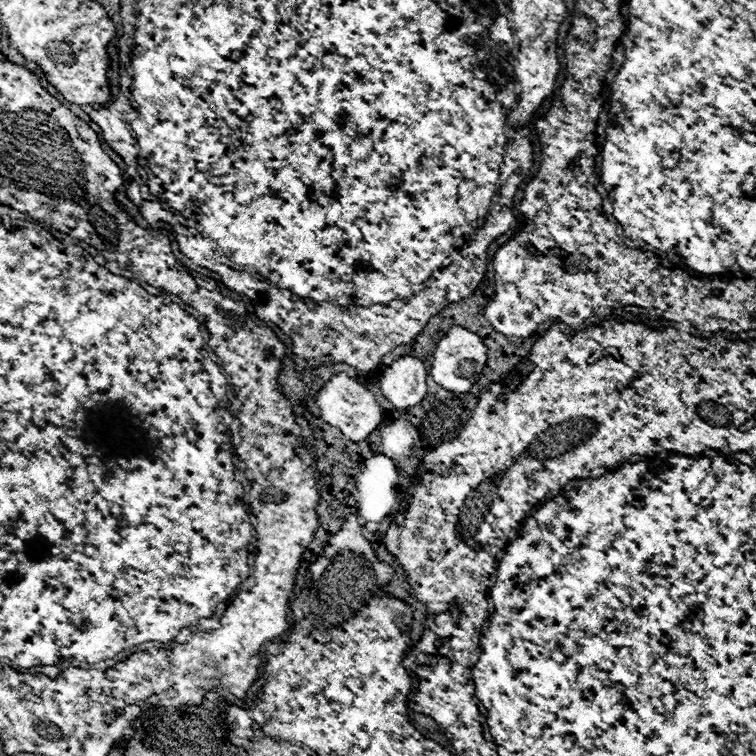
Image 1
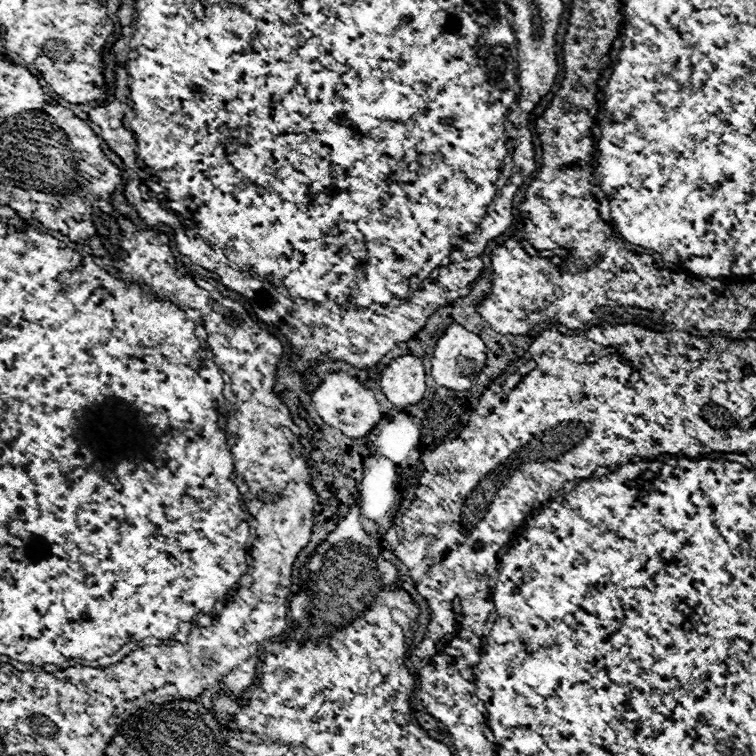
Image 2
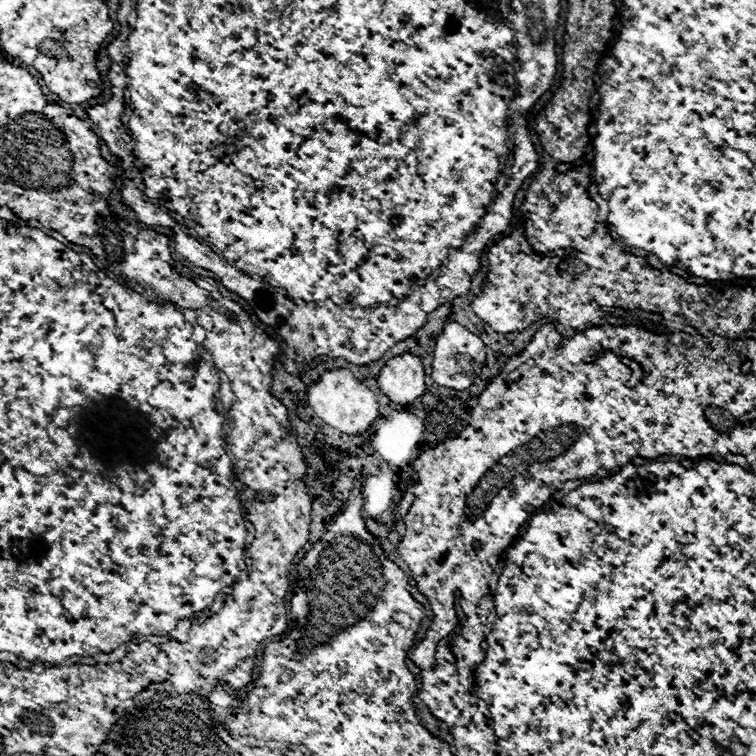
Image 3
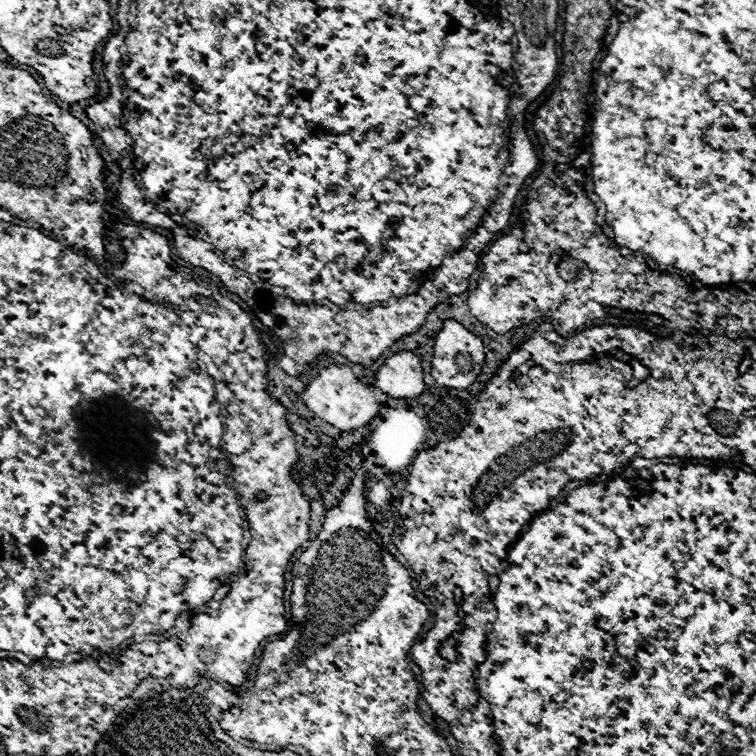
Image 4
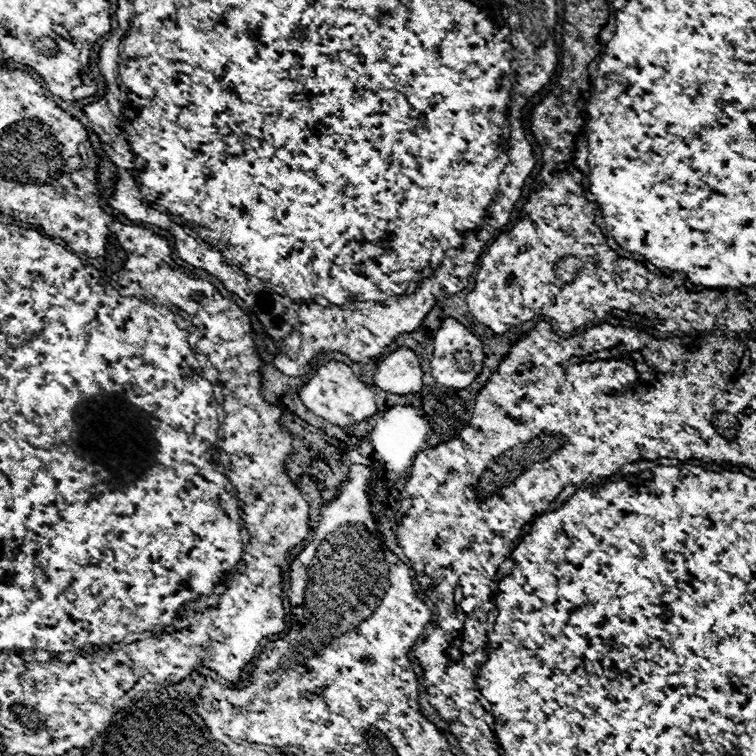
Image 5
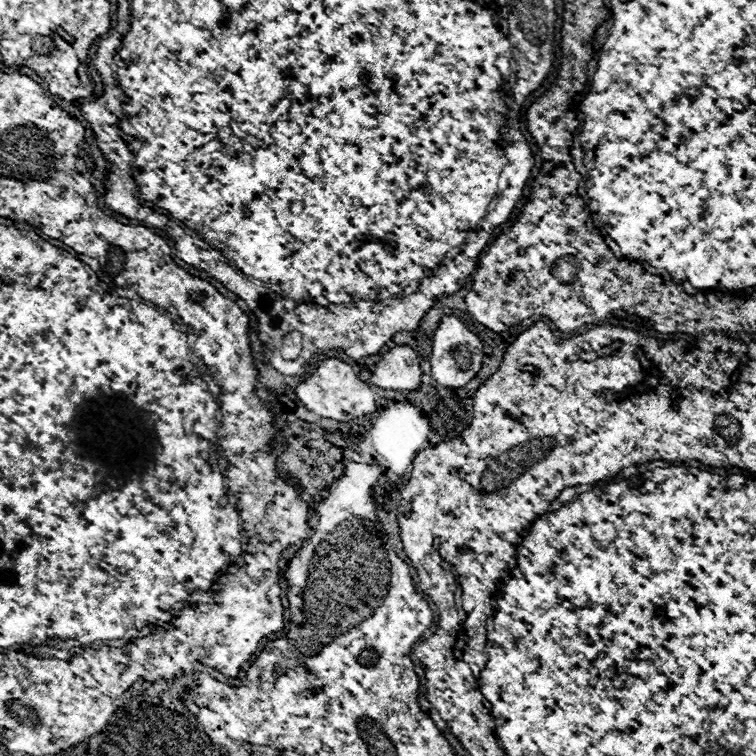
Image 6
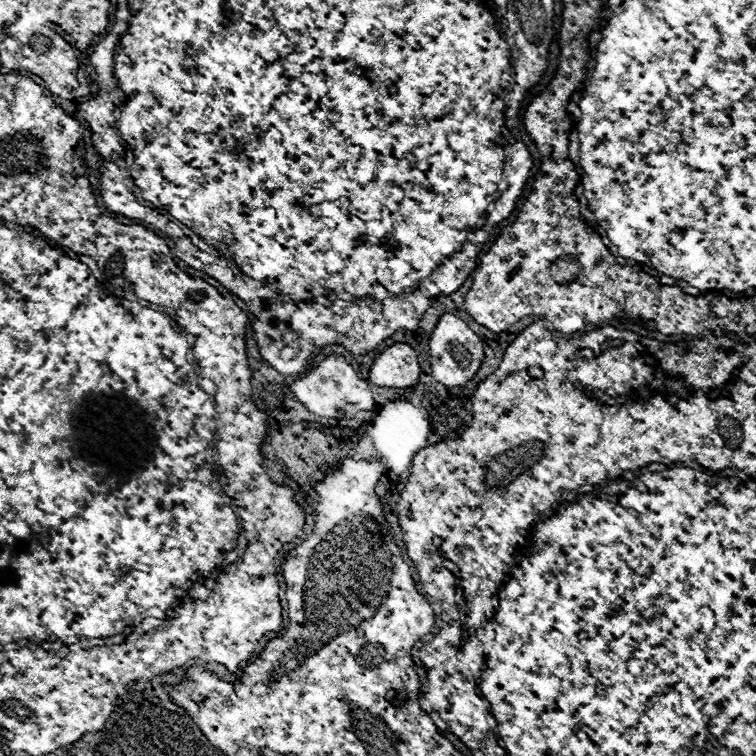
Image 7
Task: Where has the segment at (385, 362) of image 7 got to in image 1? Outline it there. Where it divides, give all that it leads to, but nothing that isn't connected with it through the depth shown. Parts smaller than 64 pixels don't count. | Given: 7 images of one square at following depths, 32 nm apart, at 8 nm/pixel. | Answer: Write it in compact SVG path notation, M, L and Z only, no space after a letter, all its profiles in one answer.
M414 356L394 360L380 376L382 394L398 408L416 406L426 396L426 368Z

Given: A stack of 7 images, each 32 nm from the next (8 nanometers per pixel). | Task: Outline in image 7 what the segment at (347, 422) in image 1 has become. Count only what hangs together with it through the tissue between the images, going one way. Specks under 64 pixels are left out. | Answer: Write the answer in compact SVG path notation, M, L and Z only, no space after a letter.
M338 354L326 356L310 374L304 374L302 378L298 378L290 388L310 412L324 418L352 418L360 410L374 408L370 386L362 378L358 378L356 370L344 360L344 356L338 356Z

